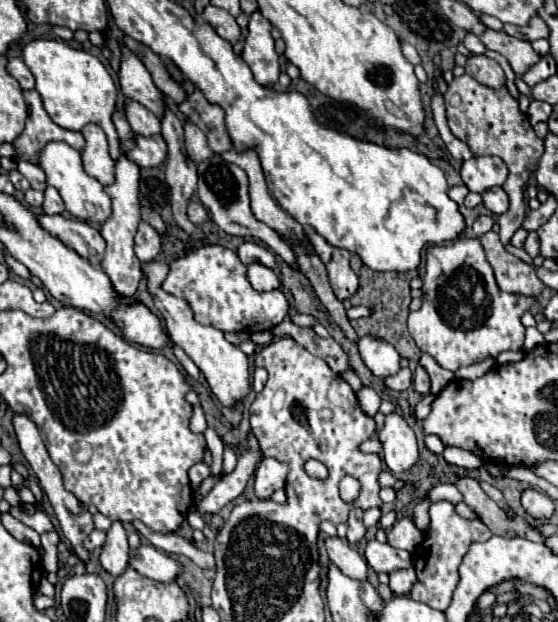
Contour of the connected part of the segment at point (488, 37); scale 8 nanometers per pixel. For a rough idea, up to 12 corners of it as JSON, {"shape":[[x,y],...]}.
{"shape":[[488,29],[480,35],[486,49],[504,55],[522,77],[540,55],[530,41]]}

